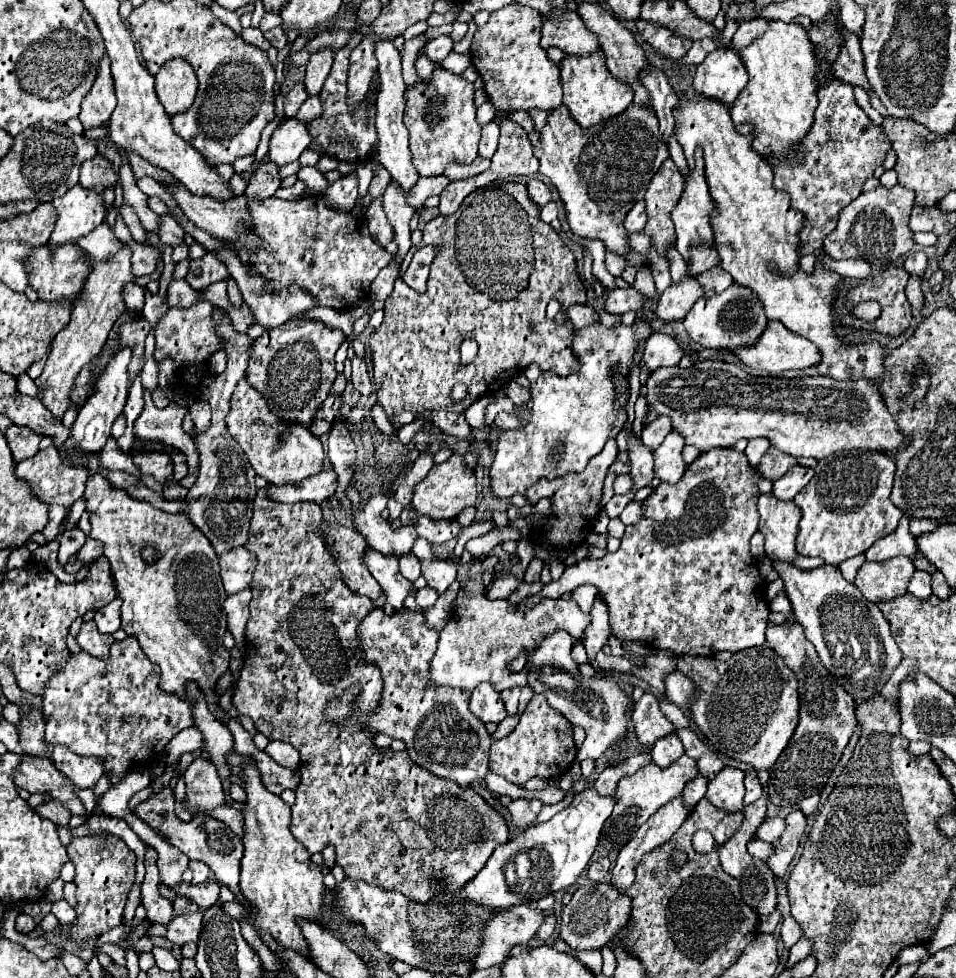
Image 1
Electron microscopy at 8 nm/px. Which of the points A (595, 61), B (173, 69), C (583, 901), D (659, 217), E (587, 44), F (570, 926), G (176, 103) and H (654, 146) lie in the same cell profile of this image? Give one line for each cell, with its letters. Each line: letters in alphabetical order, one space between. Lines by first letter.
A
B G
C F
D
E
H

